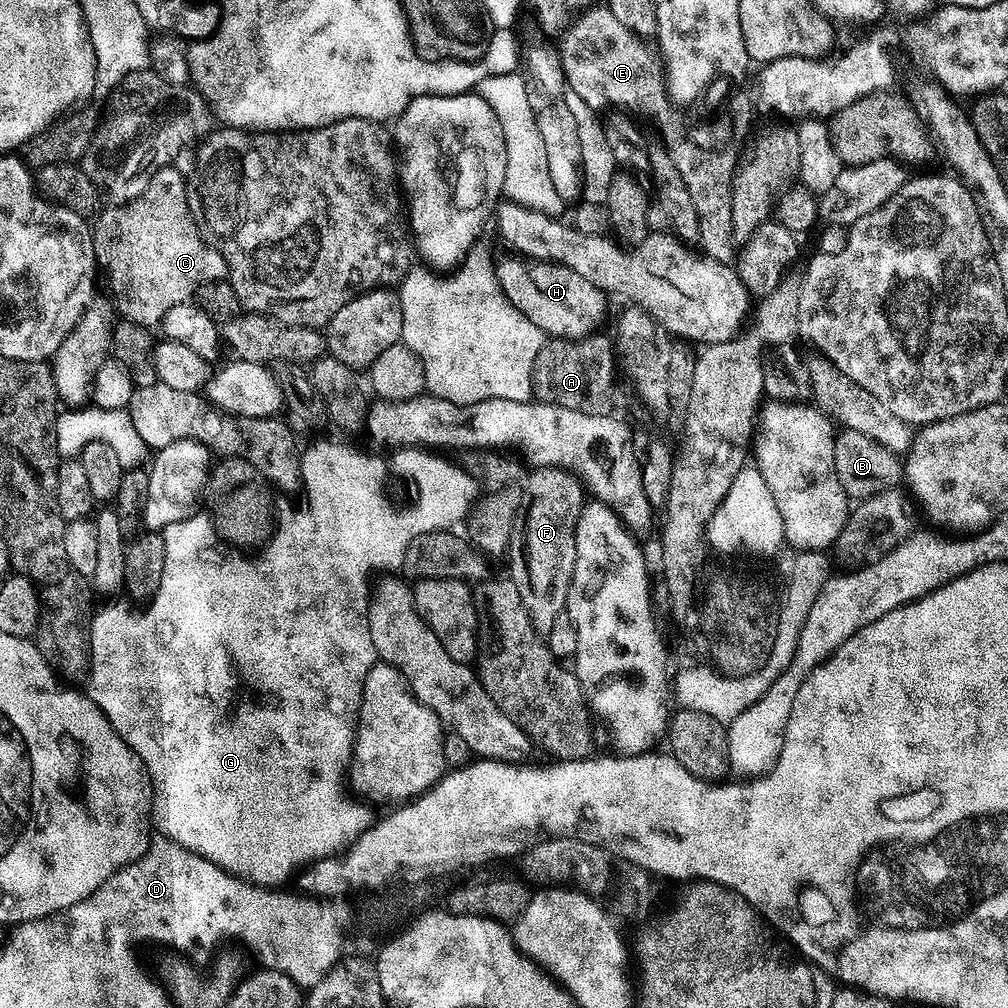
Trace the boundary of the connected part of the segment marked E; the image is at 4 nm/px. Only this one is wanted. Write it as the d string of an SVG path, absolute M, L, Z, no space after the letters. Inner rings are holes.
M593 6L584 9L575 17L574 23L564 30L564 41L558 53L561 70L575 80L598 80L604 90L604 101L613 107L616 105L642 116L654 116L655 122L660 124L662 146L676 166L686 157L686 152L682 154L682 148L688 148L691 141L690 128L668 99L663 63L654 52L652 54L648 50L644 45L647 43L641 37L626 30L626 26L622 26L612 12L600 8Z

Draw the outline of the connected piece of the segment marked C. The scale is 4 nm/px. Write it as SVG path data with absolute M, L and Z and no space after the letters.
M175 166L160 168L138 198L108 206L91 225L96 267L108 279L112 300L123 319L151 329L168 310L189 303L206 282L227 280L228 267L200 236L188 205L186 178Z

